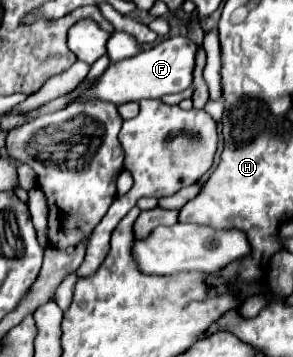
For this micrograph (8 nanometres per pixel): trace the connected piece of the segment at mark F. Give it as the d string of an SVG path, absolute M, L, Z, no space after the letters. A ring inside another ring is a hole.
M170 37L152 49L144 49L134 57L110 63L110 67L82 93L72 97L70 103L88 103L88 101L108 101L114 105L122 105L128 101L140 99L160 99L162 95L180 93L192 83L192 67L194 67L196 43L188 37Z

